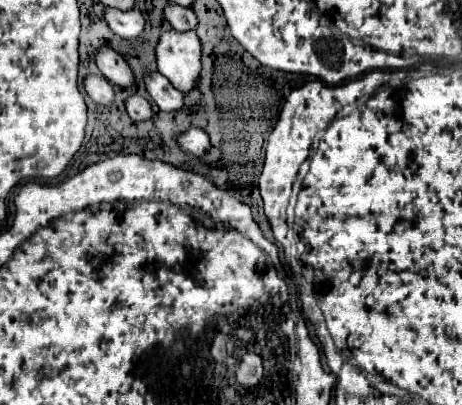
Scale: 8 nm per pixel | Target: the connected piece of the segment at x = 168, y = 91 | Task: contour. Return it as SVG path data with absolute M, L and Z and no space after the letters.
M158 71L148 73L144 81L146 81L146 89L148 89L152 101L162 111L180 111L180 109L184 109L184 95L178 89L174 89L174 85L164 75L160 75Z

